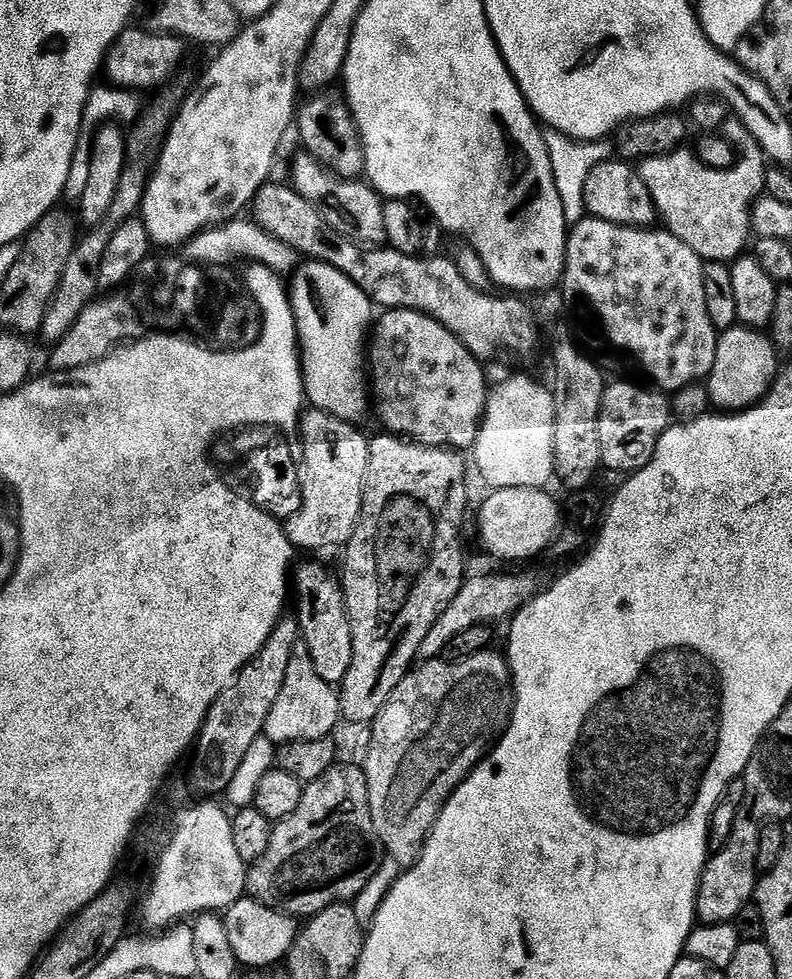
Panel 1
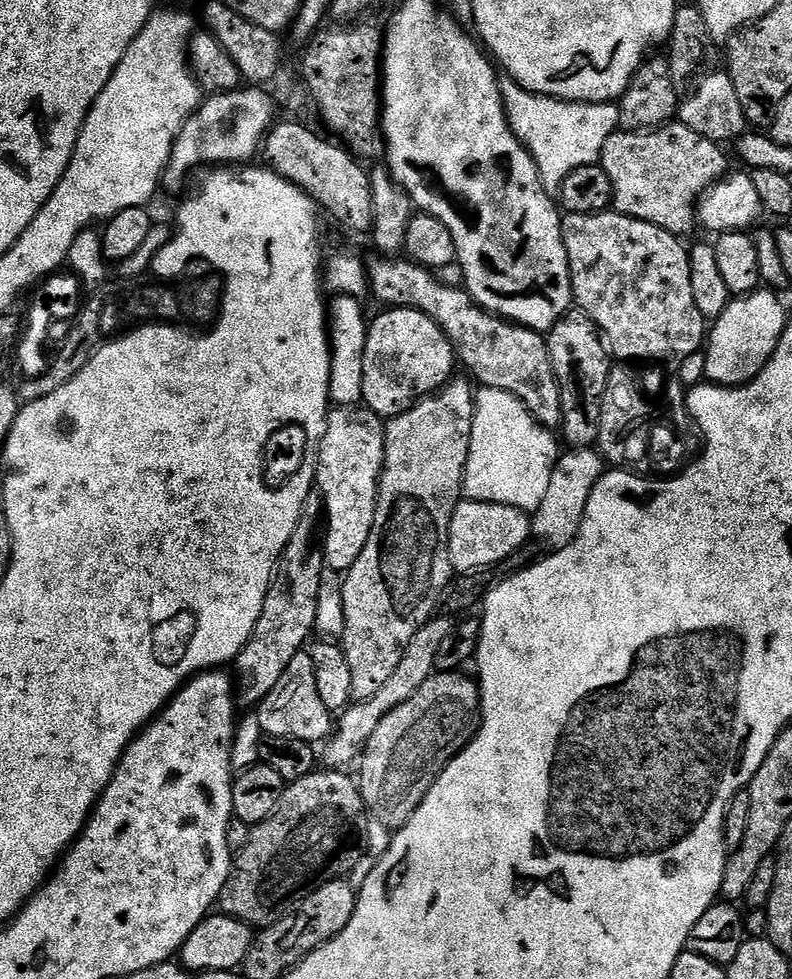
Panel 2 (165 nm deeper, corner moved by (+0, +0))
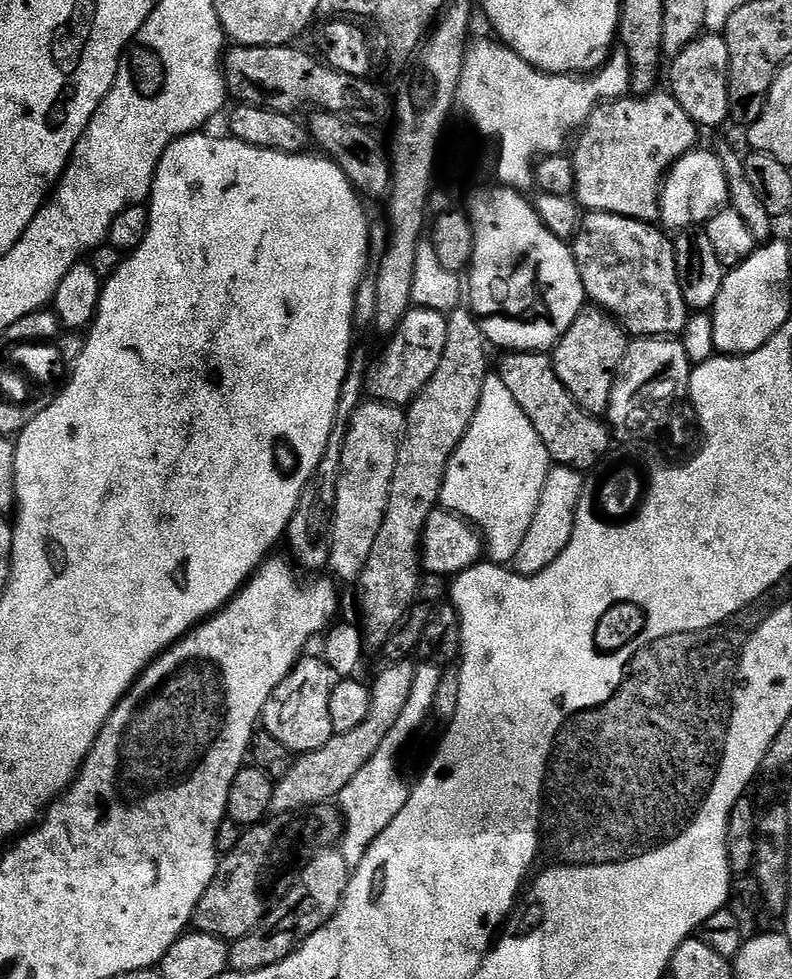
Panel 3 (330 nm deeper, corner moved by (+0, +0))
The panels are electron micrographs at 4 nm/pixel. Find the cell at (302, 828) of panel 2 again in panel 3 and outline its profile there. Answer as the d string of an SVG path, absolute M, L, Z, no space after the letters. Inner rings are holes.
M331 803L276 814L251 825L241 835L238 846L223 853L217 863L214 878L210 886L206 886L206 894L202 894L202 902L198 902L194 910L191 927L229 942L250 934L296 885L298 866L307 864L327 848L339 845L345 827L346 821L339 807Z

